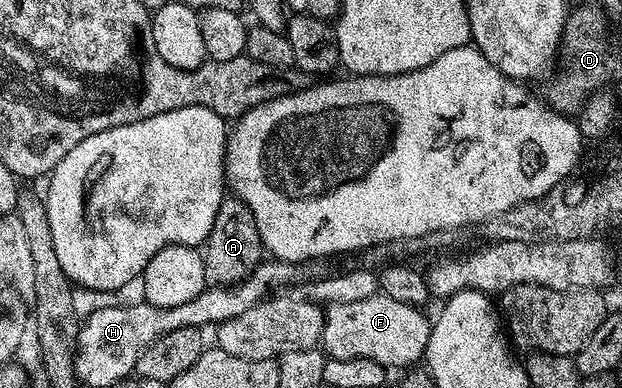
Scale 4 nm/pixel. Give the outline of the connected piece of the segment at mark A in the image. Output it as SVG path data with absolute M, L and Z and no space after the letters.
M228 195L217 210L217 218L213 222L213 230L207 243L202 245L203 273L208 285L216 288L230 288L239 284L265 259L265 246L261 242L261 234L257 230L257 222L253 218L253 210L245 206L238 196Z

